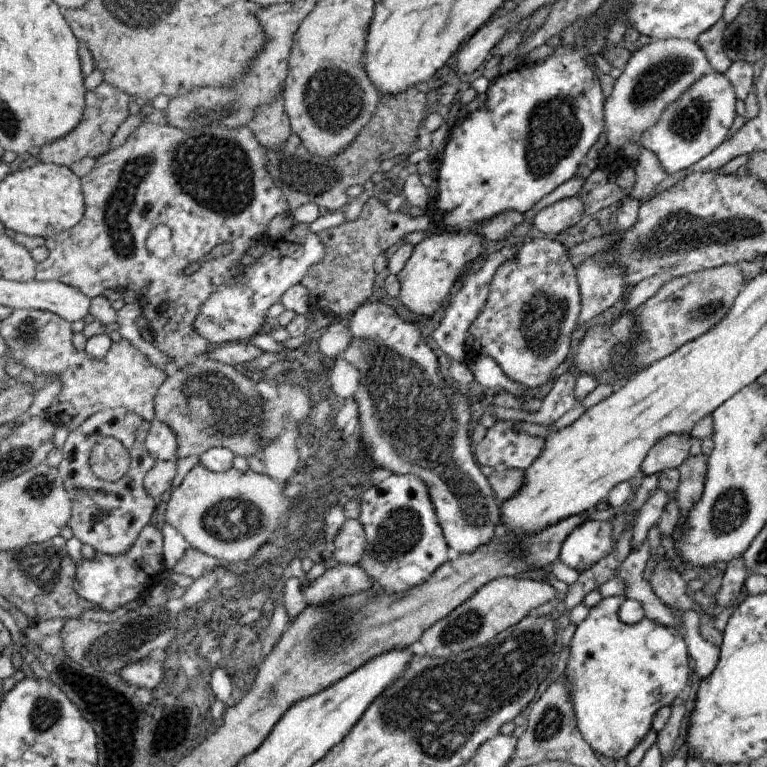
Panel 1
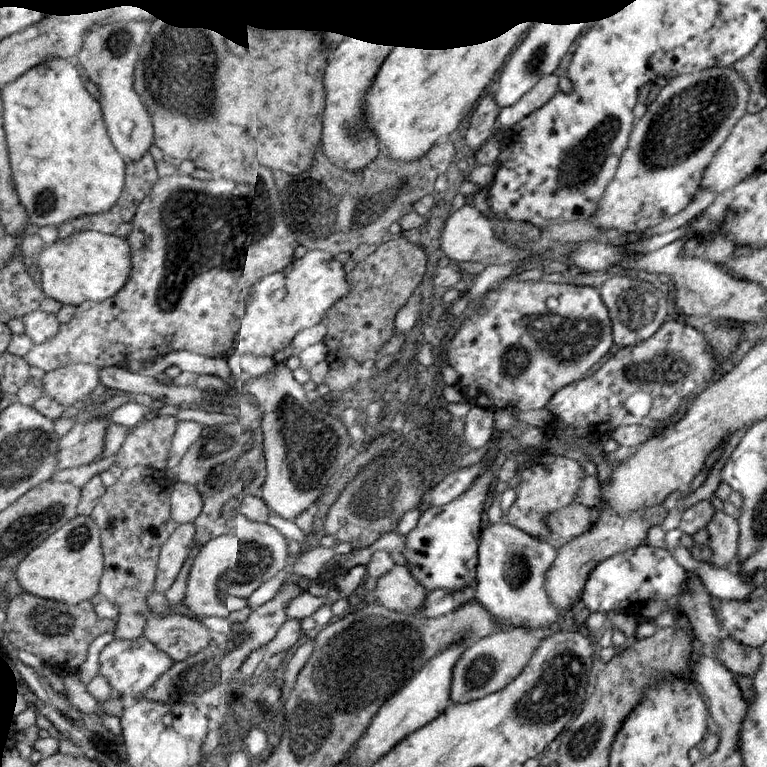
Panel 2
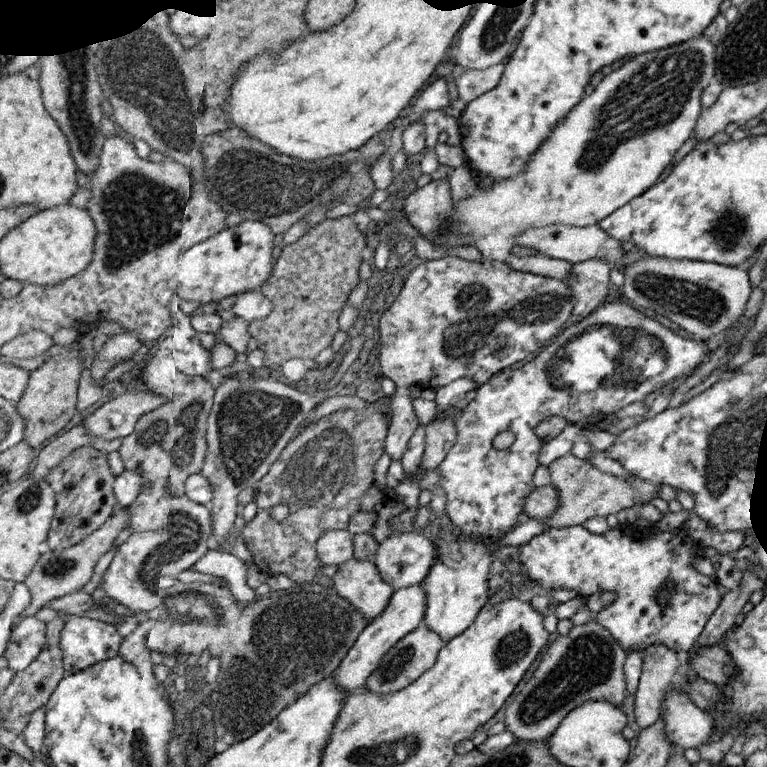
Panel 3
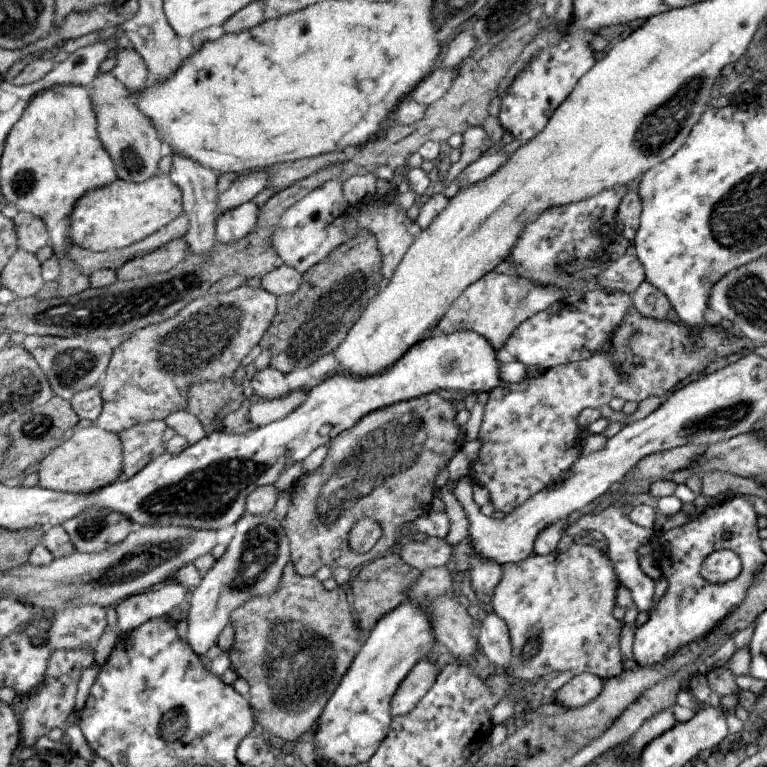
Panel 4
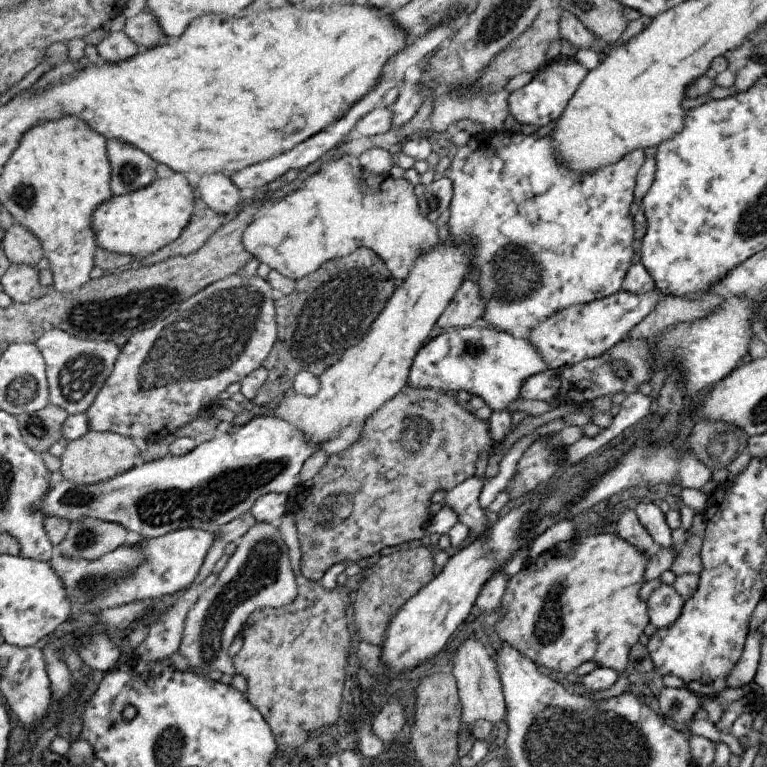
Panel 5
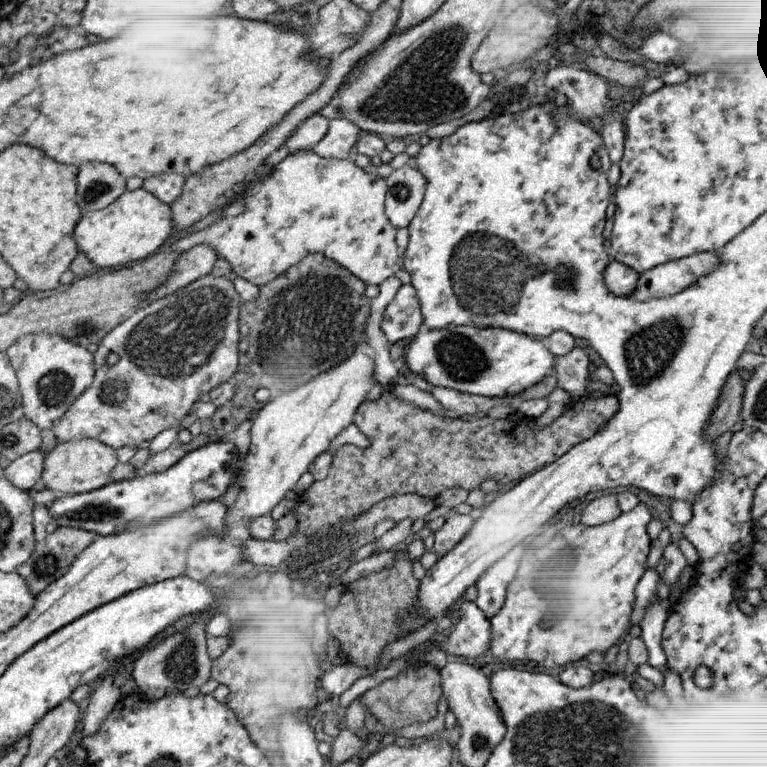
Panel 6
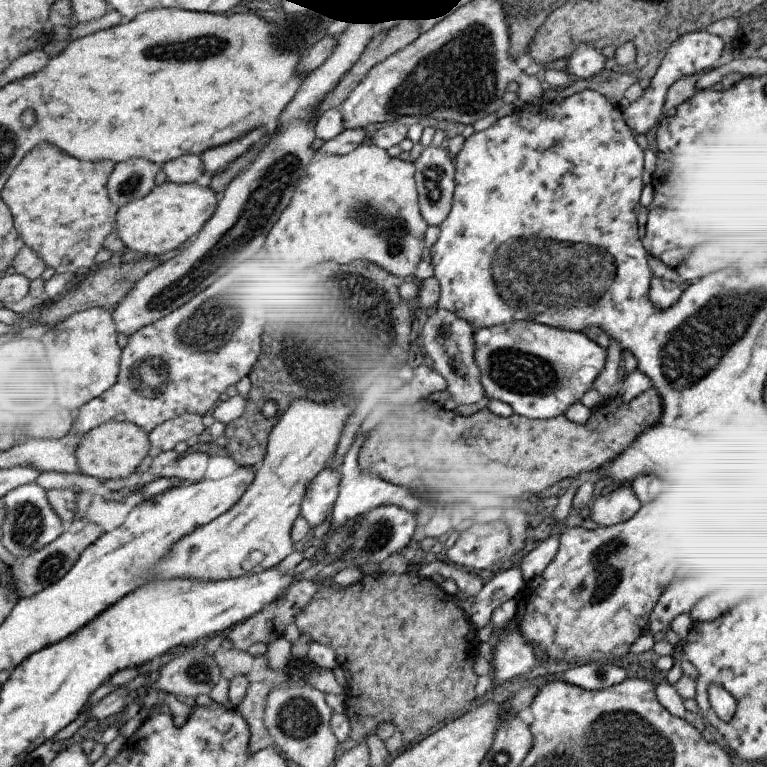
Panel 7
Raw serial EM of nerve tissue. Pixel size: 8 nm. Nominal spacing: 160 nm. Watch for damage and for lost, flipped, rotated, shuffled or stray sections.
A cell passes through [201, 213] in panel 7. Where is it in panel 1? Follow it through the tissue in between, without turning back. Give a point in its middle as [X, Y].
[45, 200]

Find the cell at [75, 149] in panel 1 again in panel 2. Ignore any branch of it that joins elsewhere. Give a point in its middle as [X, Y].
[139, 177]

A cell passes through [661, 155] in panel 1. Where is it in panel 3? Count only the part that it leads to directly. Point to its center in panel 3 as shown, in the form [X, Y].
[736, 105]

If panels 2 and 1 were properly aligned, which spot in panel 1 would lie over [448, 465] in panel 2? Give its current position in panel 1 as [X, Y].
[420, 428]

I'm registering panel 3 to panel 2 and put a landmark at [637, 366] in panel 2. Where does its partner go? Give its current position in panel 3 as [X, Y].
[580, 349]

